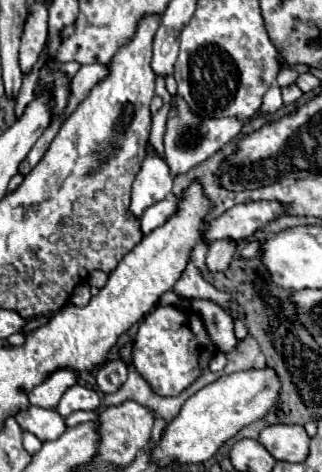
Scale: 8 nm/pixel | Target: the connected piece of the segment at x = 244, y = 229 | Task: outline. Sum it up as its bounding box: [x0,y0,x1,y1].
[204,200,290,242]

